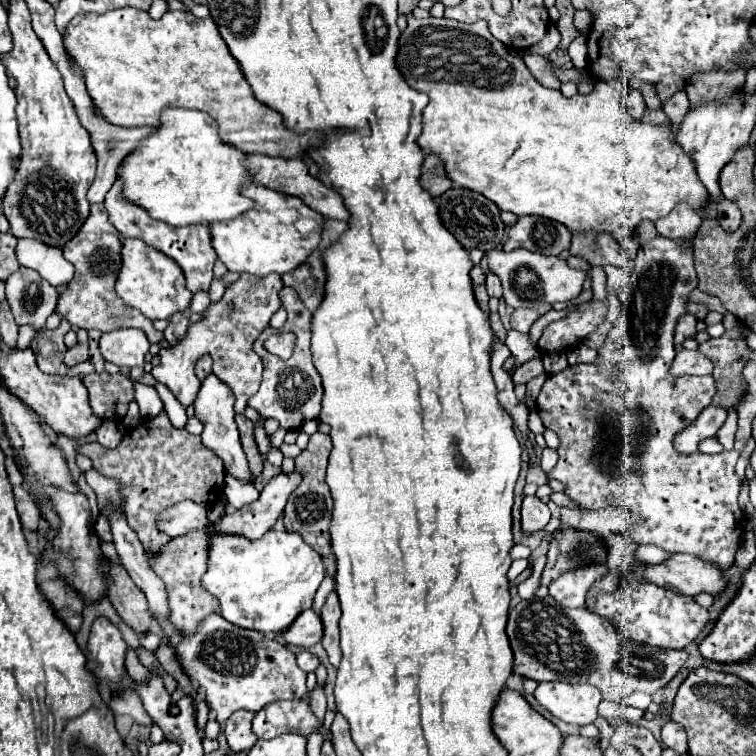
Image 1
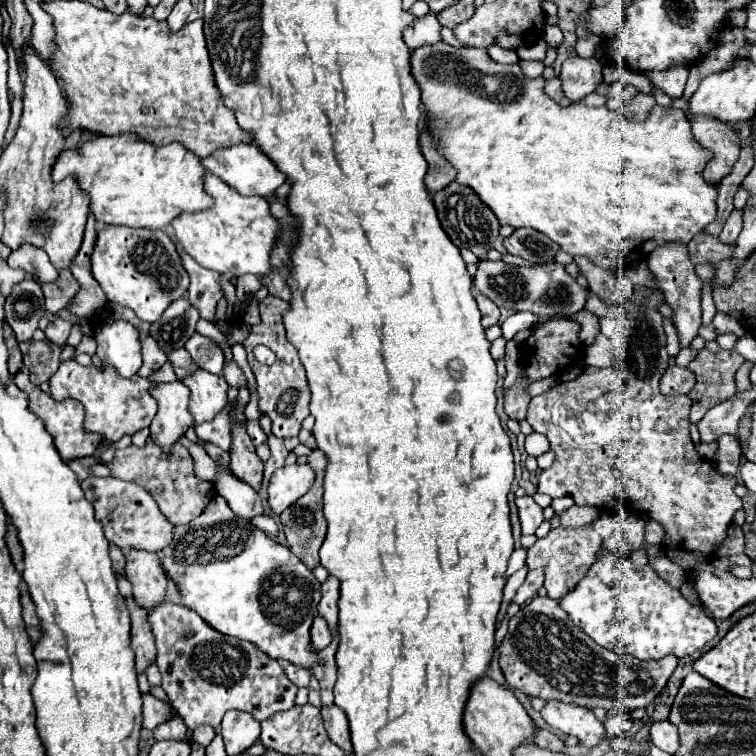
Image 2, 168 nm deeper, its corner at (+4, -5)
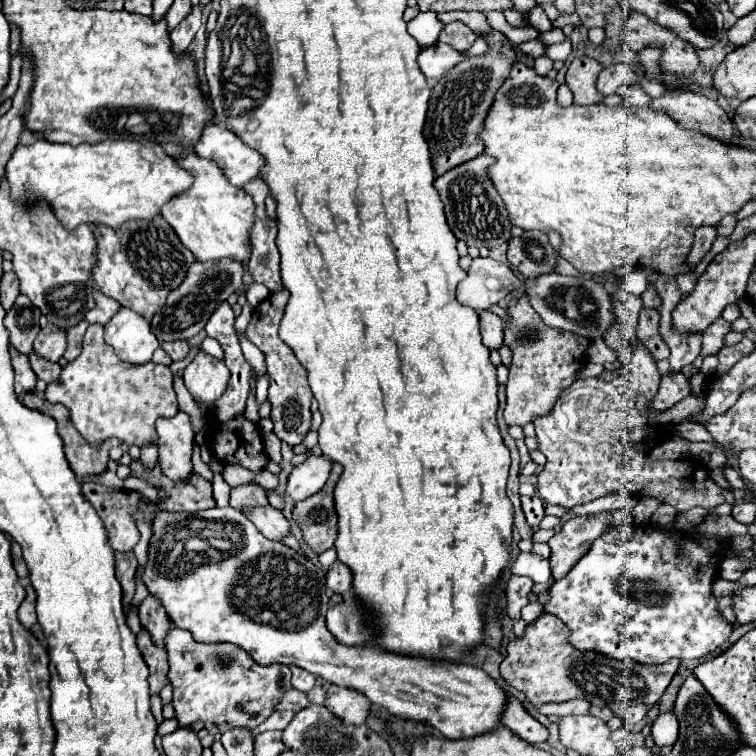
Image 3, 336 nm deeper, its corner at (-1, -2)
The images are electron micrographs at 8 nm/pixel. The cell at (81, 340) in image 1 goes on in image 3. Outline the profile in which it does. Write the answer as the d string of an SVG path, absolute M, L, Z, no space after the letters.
M98 324L89 325L82 354L62 368L62 374L56 382L48 384L44 398L48 402L64 404L70 410L76 430L90 444L98 444L112 436L136 446L142 446L150 440L156 442L156 418L174 416L178 412L170 368L152 362L142 366L122 362L104 342L104 327Z

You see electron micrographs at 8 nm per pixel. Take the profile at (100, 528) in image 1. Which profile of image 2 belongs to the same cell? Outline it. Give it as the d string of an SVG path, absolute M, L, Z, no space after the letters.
M109 545L109 555L111 555L111 561L113 561L115 575L125 575L125 555L123 555L123 551L119 551L115 545Z

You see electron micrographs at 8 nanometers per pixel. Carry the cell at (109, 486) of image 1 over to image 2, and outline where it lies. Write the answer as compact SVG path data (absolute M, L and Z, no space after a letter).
M87 477L81 483L85 499L95 507L97 521L103 525L105 537L109 543L119 549L143 549L143 551L161 551L171 543L173 525L159 515L159 507L155 499L137 483L127 483L115 477Z

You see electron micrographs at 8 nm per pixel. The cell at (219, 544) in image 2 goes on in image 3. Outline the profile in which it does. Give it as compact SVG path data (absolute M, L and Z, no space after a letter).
M230 506L226 508L212 508L212 510L204 510L204 512L196 512L196 514L168 514L168 512L158 512L158 516L152 520L152 540L150 540L150 558L148 558L148 564L146 564L146 570L144 570L144 582L150 590L150 594L158 596L160 602L166 606L166 612L170 616L170 620L178 626L178 628L184 628L184 630L190 630L194 640L198 642L232 642L232 644L238 644L240 648L244 648L258 664L286 664L286 666L300 666L304 670L308 670L310 674L314 676L320 676L332 684L338 684L338 686L348 686L348 688L354 688L358 692L362 692L364 696L368 696L372 700L372 704L388 710L392 716L396 718L402 718L404 720L426 720L432 728L436 728L442 736L446 738L452 738L452 740L460 740L460 738L474 738L474 736L480 736L480 734L486 734L486 732L492 732L500 726L500 720L502 720L502 714L504 714L504 706L508 704L508 692L492 678L488 676L484 670L480 668L474 668L470 664L464 664L464 662L432 662L432 660L424 660L424 658L410 658L410 656L400 656L400 654L392 654L392 652L386 652L378 646L342 646L334 640L334 636L326 630L326 624L324 624L324 616L326 616L326 610L332 606L330 604L330 592L326 588L326 574L324 570L320 570L316 564L312 564L306 556L298 554L296 550L284 546L282 542L276 542L276 540L268 540L266 536L262 536L256 526L244 516L244 512L240 510L234 510Z

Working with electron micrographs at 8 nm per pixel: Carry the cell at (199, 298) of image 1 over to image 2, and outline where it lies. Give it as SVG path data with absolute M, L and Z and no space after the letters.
M195 333L187 343L185 349L191 353L193 361L201 367L207 369L209 373L219 373L223 371L223 363L225 363L225 355L221 351L221 347L211 341L209 337L203 337L199 333Z

